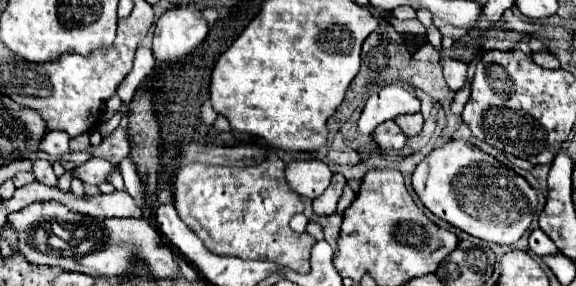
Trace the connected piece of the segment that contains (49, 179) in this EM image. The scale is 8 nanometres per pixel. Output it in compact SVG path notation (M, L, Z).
M35 160L35 170L33 170L37 182L45 186L57 186L57 176L53 174L53 168L47 160Z

